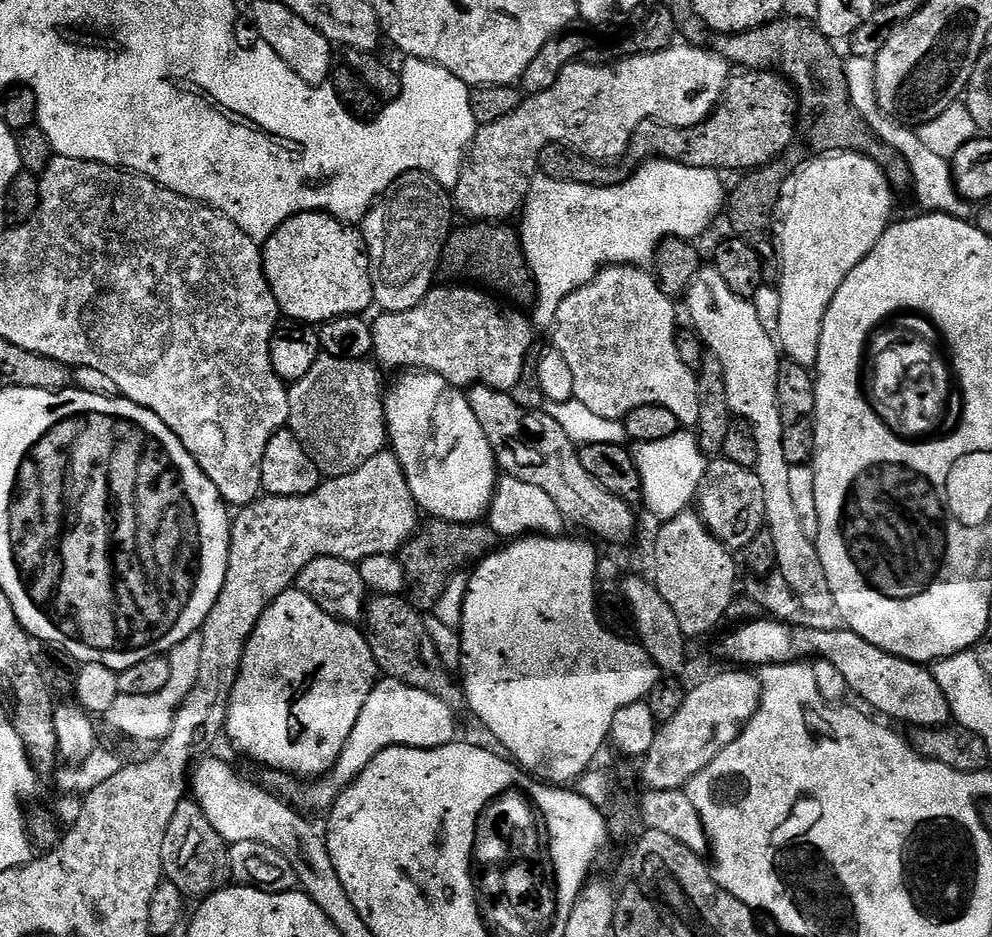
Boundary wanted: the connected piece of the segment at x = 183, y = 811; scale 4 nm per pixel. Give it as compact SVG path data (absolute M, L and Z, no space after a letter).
M185 798L180 801L178 810L174 810L174 818L170 818L170 826L166 826L166 839L162 842L162 866L167 883L178 886L178 890L186 898L203 898L212 895L213 892L220 891L229 883L232 871L228 861L229 845L224 839L206 822L206 814L196 804L195 800Z

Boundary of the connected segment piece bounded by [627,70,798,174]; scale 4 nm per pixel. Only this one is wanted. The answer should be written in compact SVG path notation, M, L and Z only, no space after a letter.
M744 70L741 76L733 75L728 81L728 89L720 103L716 105L712 115L705 118L701 124L692 128L669 128L655 120L642 122L638 130L634 130L634 138L630 138L627 159L633 160L633 165L639 166L645 160L659 158L673 160L695 168L711 168L728 172L747 173L765 164L771 163L783 155L796 137L796 114L798 115L797 91L783 75L772 73L772 70Z

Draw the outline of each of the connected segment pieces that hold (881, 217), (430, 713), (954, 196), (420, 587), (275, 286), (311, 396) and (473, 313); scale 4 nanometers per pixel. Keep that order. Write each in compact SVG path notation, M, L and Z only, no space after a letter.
M826 152L813 155L794 174L790 174L790 178L786 178L786 182L782 186L782 194L776 203L774 217L774 233L776 232L776 240L780 243L780 305L776 308L774 336L778 341L779 351L787 359L798 362L798 366L809 370L815 369L818 362L818 342L822 342L822 322L826 318L826 310L830 310L830 302L834 298L834 294L838 294L838 286L842 286L842 282L846 282L850 270L854 270L854 266L858 266L858 262L862 262L862 258L866 258L866 254L870 254L870 250L874 250L874 246L880 241L884 231L893 223L892 196L894 196L894 189L887 180L885 170L874 163L868 155L861 152Z
M381 679L370 698L366 698L366 706L362 706L362 714L358 714L358 722L354 722L354 730L350 730L350 738L346 738L331 772L309 783L312 785L304 792L303 807L331 809L340 793L356 781L358 774L362 774L362 770L366 770L370 761L382 754L384 748L441 748L453 743L457 736L456 716L452 712L455 712L453 705L442 702L442 698L426 690L418 690L397 680Z
M852 56L845 59L844 66L850 98L853 100L853 105L858 108L858 113L869 123L882 143L889 144L899 154L902 154L906 162L909 163L912 171L911 187L914 191L916 190L917 202L924 207L921 209L925 213L941 212L959 220L972 220L974 216L973 201L965 200L960 195L960 191L956 188L956 182L952 179L951 163L938 158L938 154L933 154L926 146L922 146L919 135L911 127L897 122L893 117L886 115L878 106L875 59L871 56Z
M435 518L427 522L429 524L421 523L417 527L416 533L398 553L400 565L406 574L407 599L421 614L431 613L435 609L444 584L451 576L471 569L498 547L497 534L487 523L459 524Z
M303 212L278 226L269 240L263 241L264 273L281 313L289 321L319 326L339 316L359 316L373 307L372 267L363 235L353 225L326 212Z
M321 354L314 366L310 366L310 374L306 374L306 378L297 380L288 388L290 414L287 427L296 435L298 442L302 442L314 466L318 466L321 477L350 474L358 470L362 462L370 462L374 454L385 451L388 444L388 426L384 422L382 388L380 392L381 373L375 367L372 369L370 365L368 360L343 360Z
M476 286L433 287L431 292L405 312L384 312L377 320L371 321L374 334L372 351L375 359L380 359L379 367L400 368L396 370L419 370L433 372L449 380L461 390L484 384L487 388L496 388L499 392L511 393L514 382L522 378L524 363L530 359L528 352L532 348L534 324L523 311L501 302L495 295Z

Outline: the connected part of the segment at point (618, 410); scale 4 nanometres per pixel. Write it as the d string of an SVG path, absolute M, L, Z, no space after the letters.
M614 264L602 268L586 286L571 292L558 306L556 322L550 335L555 351L562 354L574 374L574 399L582 402L601 418L623 421L638 406L666 406L685 429L695 429L698 422L697 373L678 358L676 345L676 304L657 284L651 271L631 264Z

